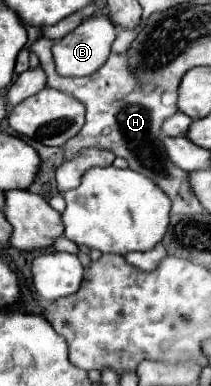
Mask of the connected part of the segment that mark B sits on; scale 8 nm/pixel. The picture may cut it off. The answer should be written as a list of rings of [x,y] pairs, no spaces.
[[[105,16],[87,18],[85,22],[81,22],[81,26],[77,26],[77,30],[73,30],[71,34],[67,34],[65,38],[61,38],[53,44],[57,74],[61,74],[61,76],[89,76],[89,74],[93,74],[107,60],[115,36],[117,36],[117,28],[113,26],[113,22],[109,18],[105,18]]]

